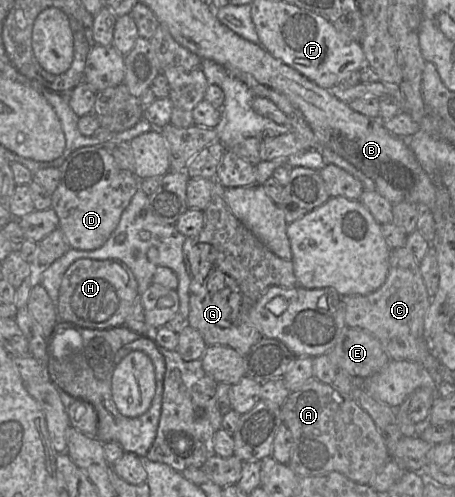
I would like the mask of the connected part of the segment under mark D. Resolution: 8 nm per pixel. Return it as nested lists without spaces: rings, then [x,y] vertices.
[[[82,147],[73,151],[59,167],[60,180],[51,194],[53,209],[59,219],[58,229],[71,248],[77,250],[95,250],[102,247],[116,229],[123,211],[139,190],[139,178],[133,172],[121,170],[114,157],[103,147]]]

